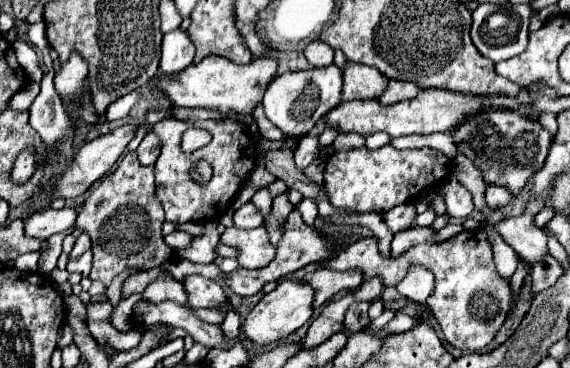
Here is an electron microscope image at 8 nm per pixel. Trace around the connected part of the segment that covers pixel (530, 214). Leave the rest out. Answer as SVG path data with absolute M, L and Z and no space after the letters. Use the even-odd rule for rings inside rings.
M534 201L528 205L528 209L522 215L500 221L504 223L500 229L502 237L518 253L518 257L530 267L540 263L548 255L546 233L534 227L534 215L538 213L538 209L540 209L540 201Z

